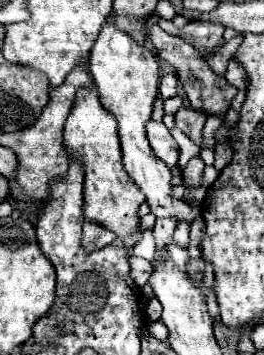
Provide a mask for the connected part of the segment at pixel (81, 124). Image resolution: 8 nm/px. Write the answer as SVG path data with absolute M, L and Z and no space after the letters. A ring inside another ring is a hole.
M78 90L72 112L66 120L64 144L72 160L80 160L84 166L84 216L86 220L112 230L116 236L126 238L140 230L138 208L144 204L144 194L132 182L122 166L122 152L118 142L118 130L114 116L110 116L98 102L96 90Z

